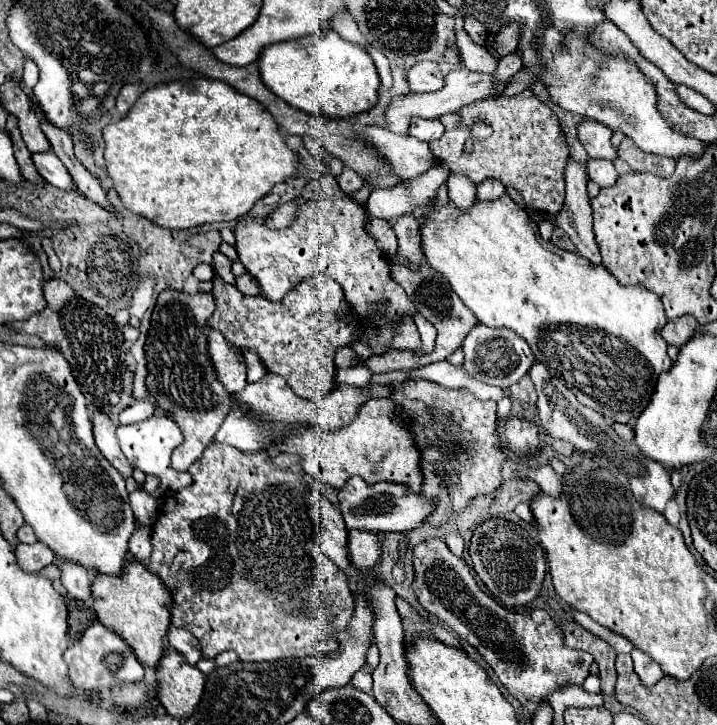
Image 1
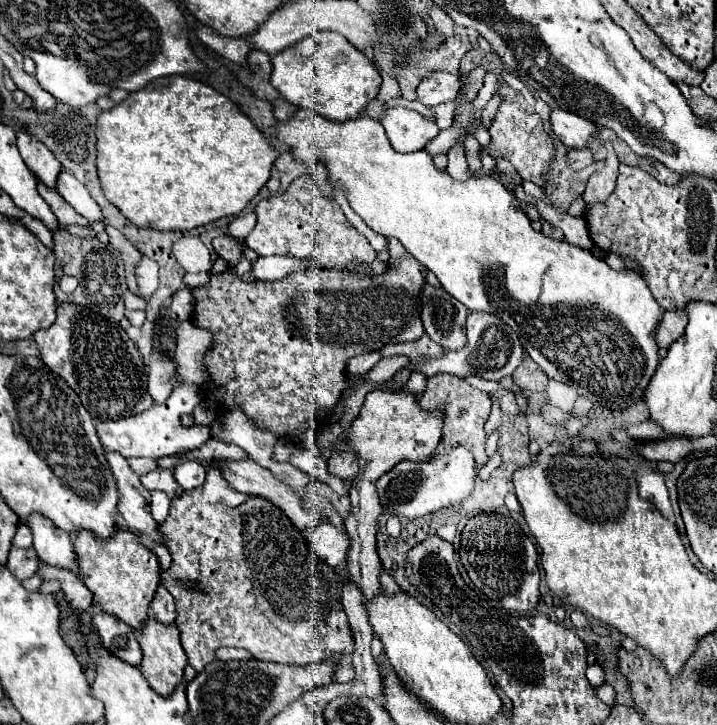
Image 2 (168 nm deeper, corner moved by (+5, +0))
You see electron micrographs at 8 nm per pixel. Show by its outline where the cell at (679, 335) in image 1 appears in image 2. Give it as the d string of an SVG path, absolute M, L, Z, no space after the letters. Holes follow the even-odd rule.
M667 311L663 315L659 329L657 329L657 345L659 347L673 345L679 337L683 337L685 325L687 325L687 313L685 311Z

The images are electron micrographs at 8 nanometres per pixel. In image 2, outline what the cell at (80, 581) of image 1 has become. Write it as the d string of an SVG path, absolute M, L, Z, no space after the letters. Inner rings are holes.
M31 515L25 523L33 531L33 549L43 563L55 565L59 569L73 569L73 573L77 573L77 557L65 531L57 529L43 515Z

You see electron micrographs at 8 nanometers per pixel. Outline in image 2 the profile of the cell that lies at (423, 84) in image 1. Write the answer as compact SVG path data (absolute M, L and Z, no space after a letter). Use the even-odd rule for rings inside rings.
M433 71L419 83L417 101L427 107L435 107L439 103L453 101L459 89L461 89L461 79L457 75L451 75L447 71Z

